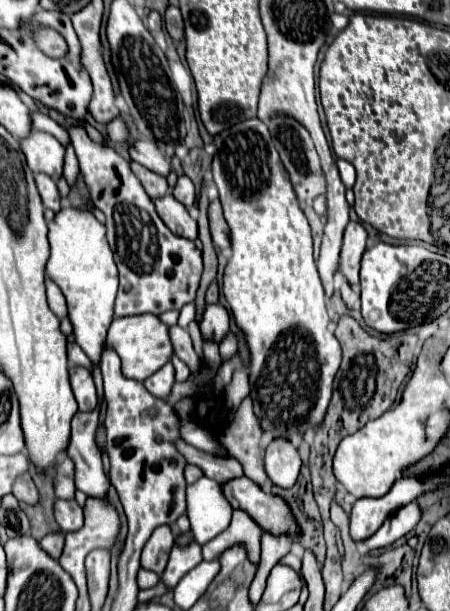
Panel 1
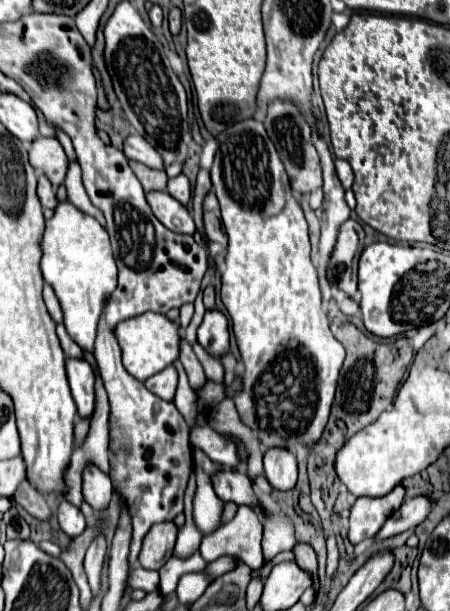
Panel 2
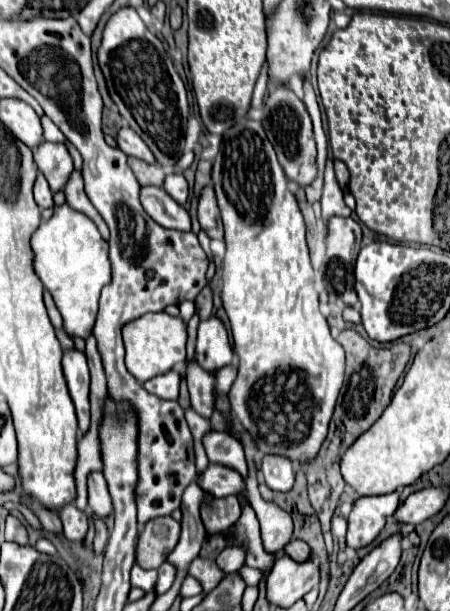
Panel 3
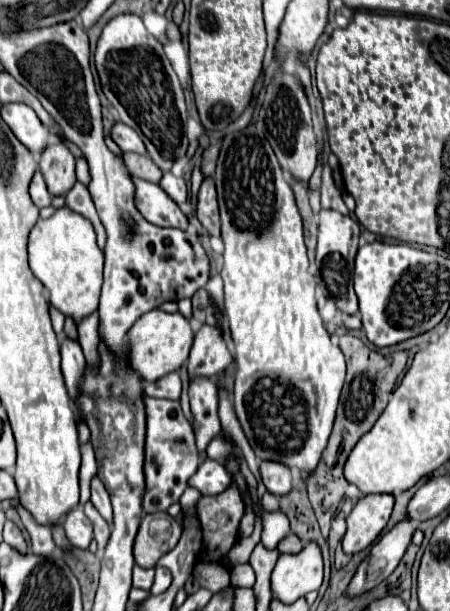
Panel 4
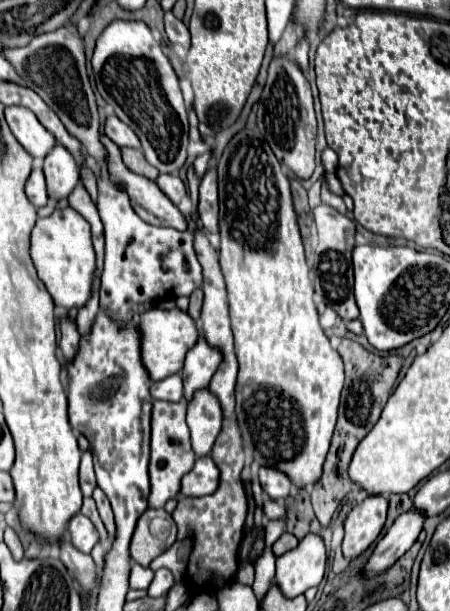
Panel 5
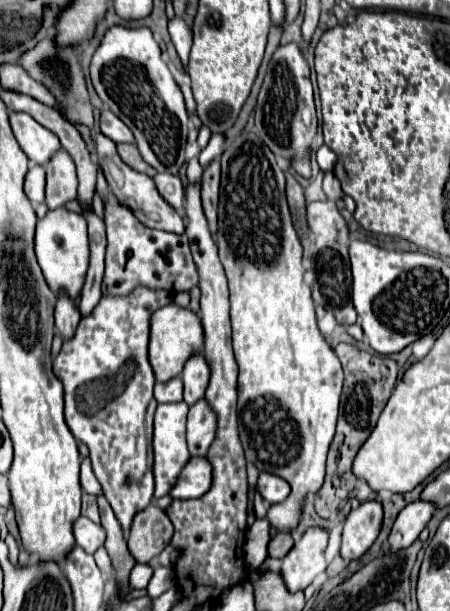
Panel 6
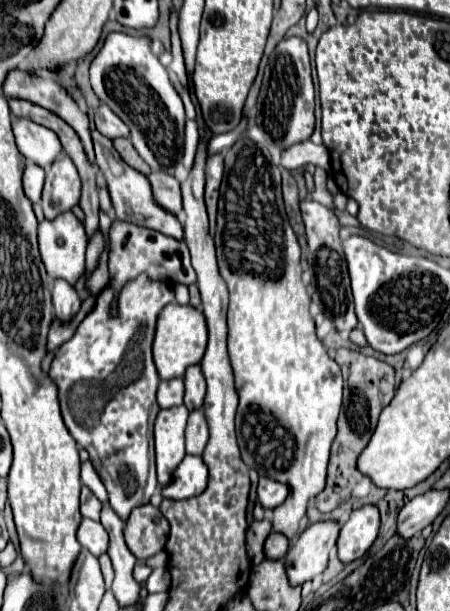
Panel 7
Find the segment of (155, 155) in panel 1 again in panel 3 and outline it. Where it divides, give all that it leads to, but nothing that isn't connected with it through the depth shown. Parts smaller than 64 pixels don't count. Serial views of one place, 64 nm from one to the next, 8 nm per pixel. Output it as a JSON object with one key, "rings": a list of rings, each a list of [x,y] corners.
{"rings":[[[122,128],[120,132],[118,132],[118,148],[124,152],[124,154],[128,154],[128,156],[134,156],[134,158],[140,158],[140,160],[144,160],[144,162],[148,162],[148,164],[156,164],[156,158],[154,158],[154,154],[152,154],[152,150],[146,146],[146,142],[134,132],[134,130],[130,130],[130,128]]]}

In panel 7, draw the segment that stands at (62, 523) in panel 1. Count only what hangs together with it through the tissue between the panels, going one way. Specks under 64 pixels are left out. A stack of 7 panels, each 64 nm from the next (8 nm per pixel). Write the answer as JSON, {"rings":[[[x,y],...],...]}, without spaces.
{"rings":[[[82,518],[78,526],[78,542],[82,548],[90,550],[94,556],[100,556],[108,548],[108,532],[100,522],[94,522],[90,518]]]}

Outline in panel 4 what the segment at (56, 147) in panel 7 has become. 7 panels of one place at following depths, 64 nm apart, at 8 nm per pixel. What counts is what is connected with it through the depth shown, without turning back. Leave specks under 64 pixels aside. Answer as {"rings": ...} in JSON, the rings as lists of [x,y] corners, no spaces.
{"rings":[[[20,102],[2,104],[2,120],[10,126],[14,136],[32,154],[40,154],[50,142],[48,128],[40,124],[40,118],[36,116],[36,112],[26,104],[20,104]]]}

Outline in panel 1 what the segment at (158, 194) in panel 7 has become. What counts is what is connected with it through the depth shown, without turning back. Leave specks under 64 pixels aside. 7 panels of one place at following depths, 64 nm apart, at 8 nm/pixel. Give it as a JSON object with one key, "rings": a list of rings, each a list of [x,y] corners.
{"rings":[[[180,176],[178,182],[176,182],[176,188],[174,188],[174,198],[178,202],[182,202],[186,208],[192,208],[196,206],[196,188],[192,184],[192,180],[188,176]]]}

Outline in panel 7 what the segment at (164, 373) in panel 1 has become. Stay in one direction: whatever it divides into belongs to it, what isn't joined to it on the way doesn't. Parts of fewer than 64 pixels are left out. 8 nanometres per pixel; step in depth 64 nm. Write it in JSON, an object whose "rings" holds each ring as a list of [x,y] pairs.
{"rings":[[[172,378],[172,380],[162,380],[158,386],[158,404],[160,408],[172,408],[182,404],[184,396],[184,382],[182,378]]]}

